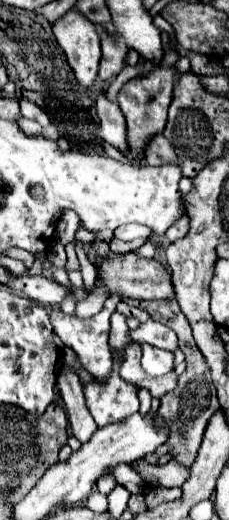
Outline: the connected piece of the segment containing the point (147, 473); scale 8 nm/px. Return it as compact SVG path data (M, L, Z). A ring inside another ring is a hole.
M138 461L136 465L132 465L138 475L142 479L148 479L148 483L156 483L160 487L182 487L182 483L188 479L190 471L182 465L178 465L176 461L168 461L166 465L150 465L146 461Z

